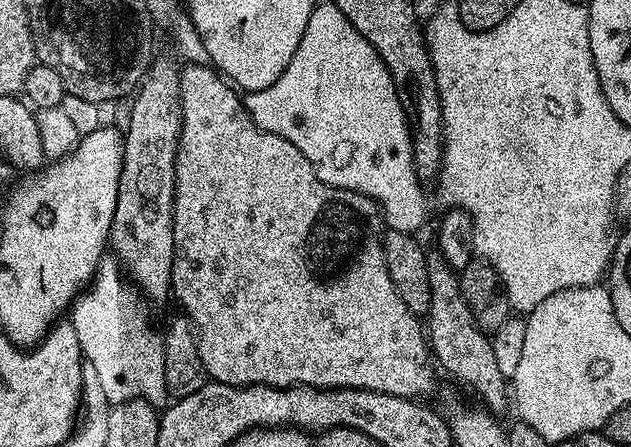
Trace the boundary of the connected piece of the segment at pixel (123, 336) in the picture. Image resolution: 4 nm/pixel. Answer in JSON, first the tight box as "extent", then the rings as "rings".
{"extent":[71,272,167,407],"rings":[[[98,272],[72,306],[71,320],[75,327],[75,335],[79,335],[81,356],[83,361],[95,367],[96,378],[99,379],[99,384],[103,387],[103,394],[109,403],[122,405],[125,401],[140,399],[157,407],[160,406],[160,401],[167,397],[165,356],[161,347],[162,334],[158,330],[156,333],[155,330],[149,329],[149,317],[141,307],[140,301],[133,297],[134,290],[126,284],[122,274],[117,273]]]}

